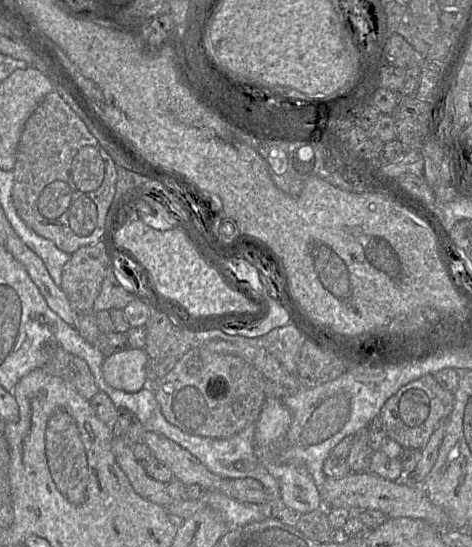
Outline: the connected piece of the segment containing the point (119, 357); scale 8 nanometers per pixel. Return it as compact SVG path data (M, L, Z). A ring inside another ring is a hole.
M126 347L104 358L102 372L111 387L126 392L138 392L148 385L145 349Z

